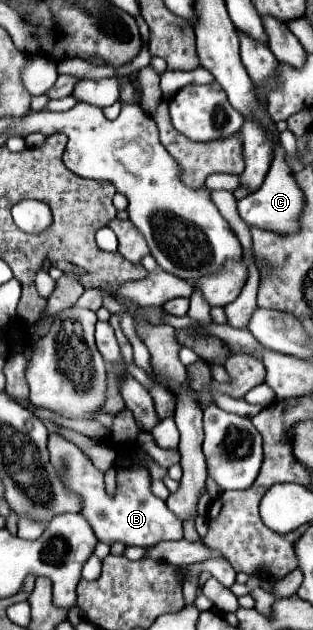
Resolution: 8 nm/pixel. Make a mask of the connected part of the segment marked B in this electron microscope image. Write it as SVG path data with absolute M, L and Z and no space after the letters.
M61 435L49 437L49 453L51 463L61 477L61 481L75 493L83 497L83 511L81 515L87 517L89 525L93 527L99 541L107 541L109 545L121 541L125 545L137 547L153 547L161 541L177 541L183 539L183 523L171 515L165 501L155 497L149 489L149 471L145 467L127 467L117 473L117 495L109 497L105 493L103 473L95 469L95 465L85 457L85 453L73 445L71 441L63 439Z

